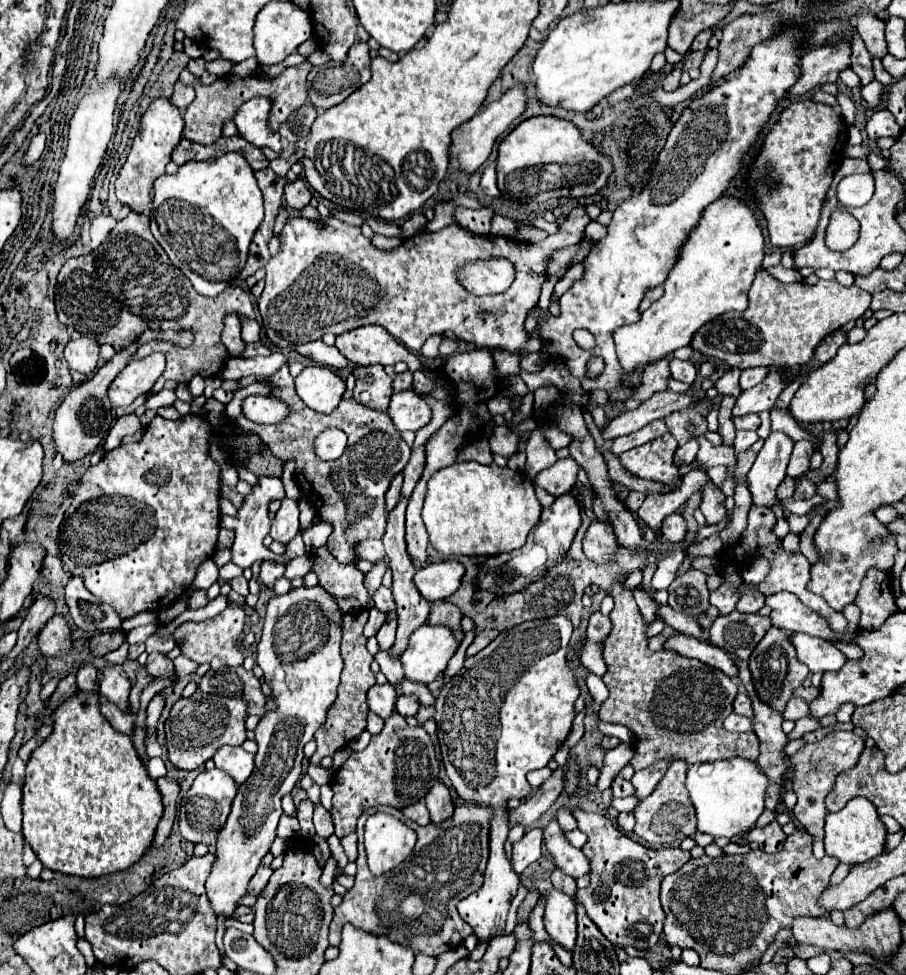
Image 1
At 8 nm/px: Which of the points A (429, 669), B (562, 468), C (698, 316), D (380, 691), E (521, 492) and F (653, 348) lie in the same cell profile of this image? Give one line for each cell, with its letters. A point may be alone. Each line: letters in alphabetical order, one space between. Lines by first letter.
A
B
C F
D
E

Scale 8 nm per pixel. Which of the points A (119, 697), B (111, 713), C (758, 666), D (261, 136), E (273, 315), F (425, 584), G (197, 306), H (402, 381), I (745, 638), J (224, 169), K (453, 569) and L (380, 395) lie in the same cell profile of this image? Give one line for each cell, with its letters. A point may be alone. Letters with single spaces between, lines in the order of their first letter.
A
B
C
D
E
F K
G
H
I
J
L

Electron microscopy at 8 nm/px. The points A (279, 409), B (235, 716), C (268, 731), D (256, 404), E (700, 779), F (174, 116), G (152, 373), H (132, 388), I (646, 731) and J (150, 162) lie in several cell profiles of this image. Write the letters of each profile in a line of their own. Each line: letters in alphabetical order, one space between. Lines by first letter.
A D
B
C
E
F J
G H
I

